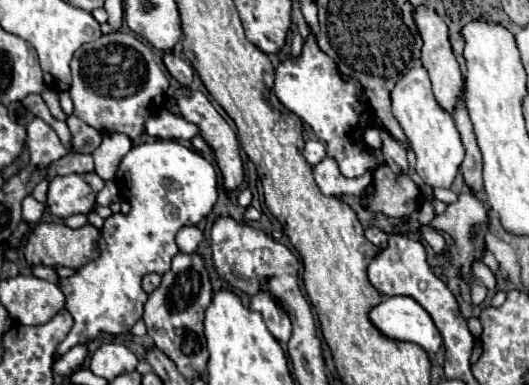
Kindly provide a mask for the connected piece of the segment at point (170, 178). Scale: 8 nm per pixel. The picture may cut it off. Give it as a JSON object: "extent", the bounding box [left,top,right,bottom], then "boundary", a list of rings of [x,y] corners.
{"extent":[56,139,218,357],"boundary":[[[170,139],[134,145],[122,159],[114,183],[130,203],[130,213],[114,213],[104,221],[100,229],[100,257],[96,261],[56,281],[66,295],[66,309],[74,317],[68,337],[56,349],[56,357],[92,341],[98,333],[120,335],[130,331],[142,317],[148,299],[140,285],[142,277],[148,273],[162,275],[170,269],[170,261],[178,253],[176,233],[186,225],[202,221],[218,197],[214,167],[194,149]]]}

